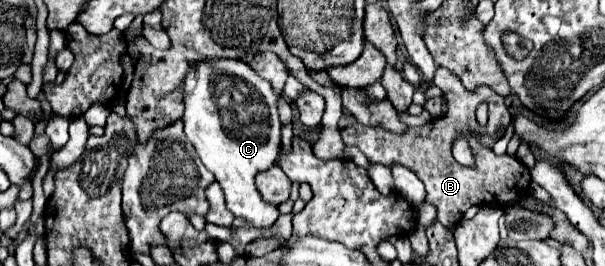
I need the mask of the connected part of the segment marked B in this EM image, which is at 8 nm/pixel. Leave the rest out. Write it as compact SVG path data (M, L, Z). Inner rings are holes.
M437 68L433 82L439 84L439 88L443 90L443 98L449 104L449 112L447 112L447 116L435 118L431 122L431 132L411 132L411 126L409 126L403 134L393 134L381 126L373 128L373 126L355 122L353 126L347 126L341 130L341 138L347 146L359 148L373 164L385 164L389 168L395 164L401 164L401 166L409 168L411 172L415 172L417 178L425 184L425 190L427 190L425 202L435 204L439 210L437 220L445 228L453 230L453 226L463 218L467 208L473 204L507 206L507 204L513 204L513 202L525 198L529 192L531 174L519 160L515 160L507 154L495 156L495 152L491 148L483 146L477 138L473 140L469 134L469 128L479 130L479 124L475 122L475 108L483 100L489 102L489 122L485 128L481 128L483 134L493 136L499 130L503 130L505 124L511 122L509 120L511 112L501 96L497 96L491 88L485 88L485 84L481 88L475 88L473 92L465 92L461 80L457 80L457 76L453 76L453 72L449 72L447 68ZM457 132L463 132L469 138L469 144L475 154L473 168L461 166L459 162L455 162L451 158L451 144L453 144L453 138Z

